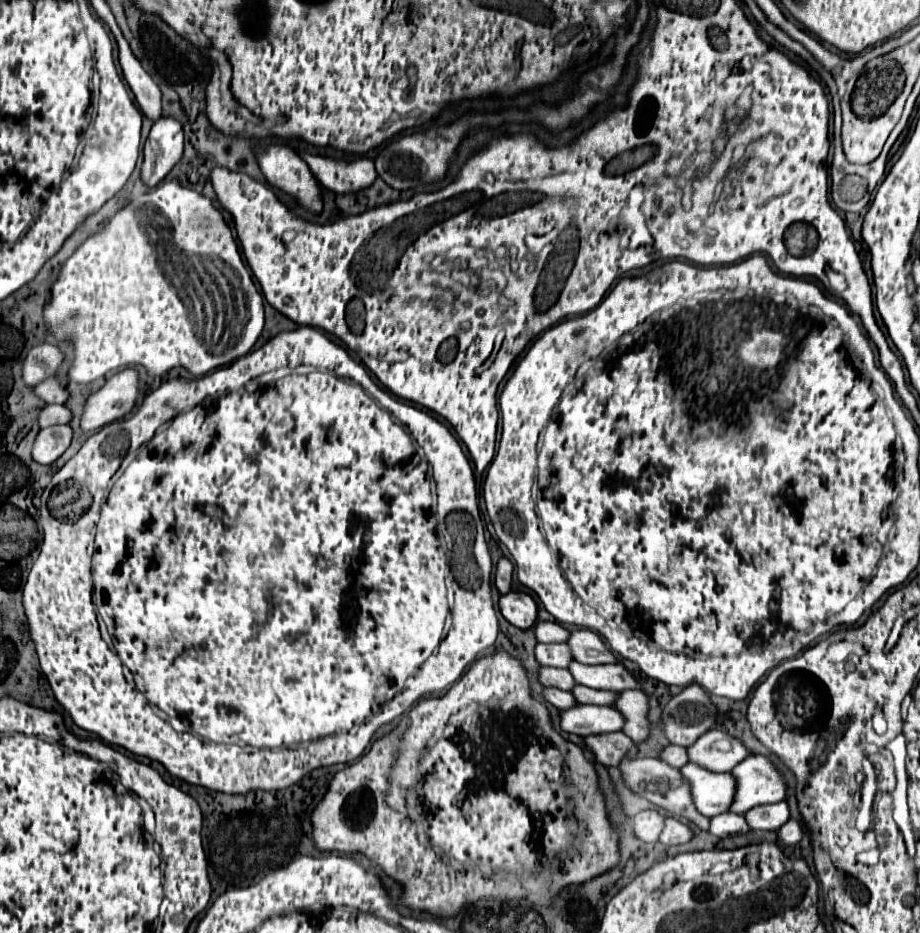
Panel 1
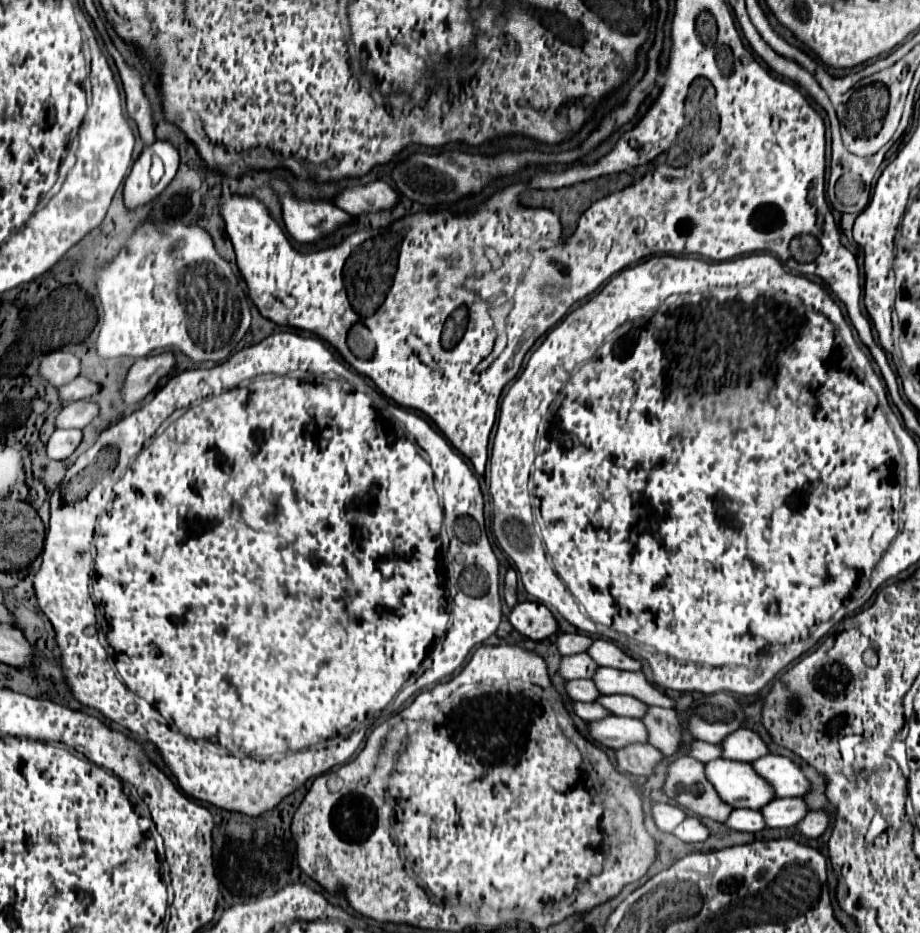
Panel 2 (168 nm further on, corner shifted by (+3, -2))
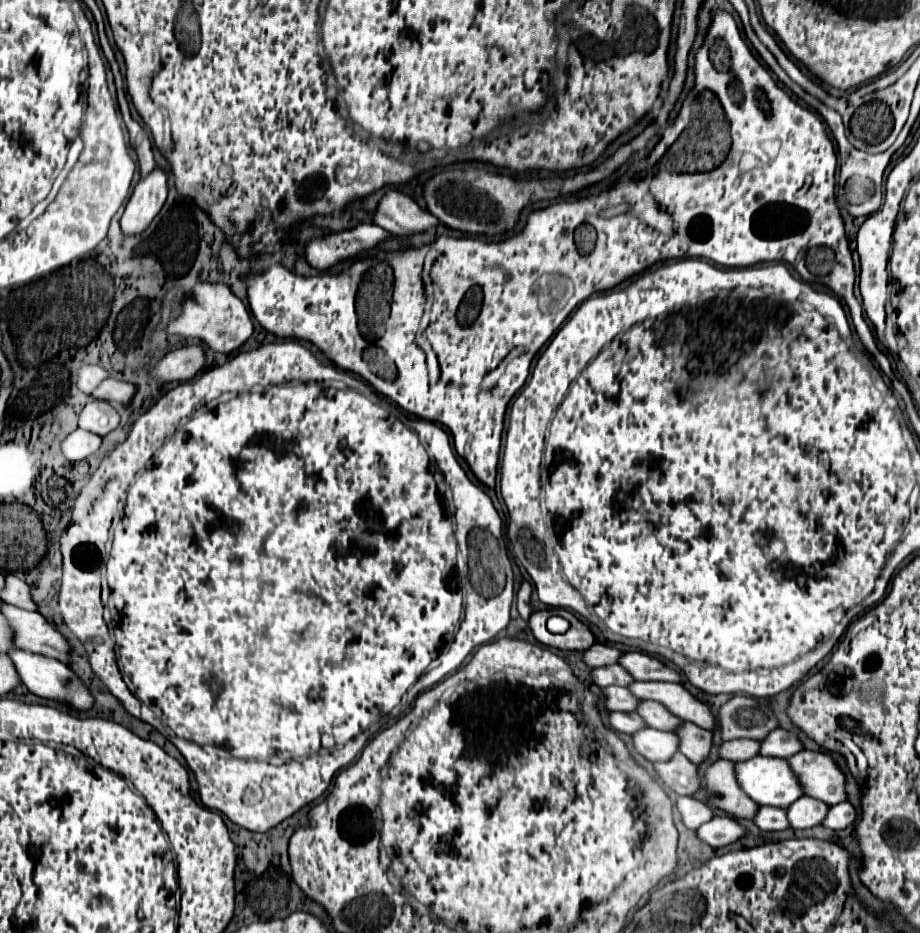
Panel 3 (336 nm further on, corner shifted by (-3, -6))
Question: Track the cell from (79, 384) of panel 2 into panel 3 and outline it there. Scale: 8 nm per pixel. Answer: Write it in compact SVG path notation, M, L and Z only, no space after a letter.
M106 379L94 393L96 399L102 401L118 401L118 403L130 403L136 395L136 385L120 379Z

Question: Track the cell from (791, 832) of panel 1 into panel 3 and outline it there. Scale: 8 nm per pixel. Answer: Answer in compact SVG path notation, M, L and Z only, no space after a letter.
M844 801L844 803L830 807L830 813L822 825L830 827L830 829L846 829L854 821L856 821L856 809L848 801Z

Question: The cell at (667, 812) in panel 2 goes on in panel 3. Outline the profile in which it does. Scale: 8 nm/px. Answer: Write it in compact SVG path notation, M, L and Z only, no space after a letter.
M678 797L676 807L678 807L682 821L688 829L696 829L714 817L714 807L710 803L694 799L694 797Z

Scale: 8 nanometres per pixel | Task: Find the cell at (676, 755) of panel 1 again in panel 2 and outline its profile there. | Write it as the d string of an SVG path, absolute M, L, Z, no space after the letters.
M692 741L690 749L688 749L688 757L700 761L700 763L708 763L716 757L720 757L720 745L710 745L710 743L702 743L702 741Z

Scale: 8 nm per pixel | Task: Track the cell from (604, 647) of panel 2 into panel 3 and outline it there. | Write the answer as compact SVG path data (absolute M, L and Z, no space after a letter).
M630 651L624 653L618 661L636 681L674 681L682 683L682 677L672 667L664 665L660 659L642 653L642 651Z

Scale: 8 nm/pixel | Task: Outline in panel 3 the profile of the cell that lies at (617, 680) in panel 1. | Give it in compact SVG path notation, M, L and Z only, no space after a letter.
M634 681L628 687L638 699L652 699L668 707L676 717L684 721L692 721L704 729L716 729L716 717L710 707L690 695L680 683L664 683L664 681Z

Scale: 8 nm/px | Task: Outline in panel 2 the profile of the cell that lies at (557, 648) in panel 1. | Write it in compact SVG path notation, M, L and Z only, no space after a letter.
M578 653L578 655L564 655L560 659L560 675L564 679L590 679L596 671L596 663L592 663L592 659L586 653Z

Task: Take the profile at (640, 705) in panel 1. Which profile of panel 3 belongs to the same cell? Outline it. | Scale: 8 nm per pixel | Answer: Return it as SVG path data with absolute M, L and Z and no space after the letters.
M682 723L676 733L680 737L680 753L684 753L696 765L706 761L712 747L712 731L706 731L694 723Z

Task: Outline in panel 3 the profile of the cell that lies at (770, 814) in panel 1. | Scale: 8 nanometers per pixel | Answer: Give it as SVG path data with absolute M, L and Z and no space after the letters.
M800 797L788 807L788 821L794 829L808 829L816 827L824 821L824 815L828 815L828 805L820 799L812 797Z

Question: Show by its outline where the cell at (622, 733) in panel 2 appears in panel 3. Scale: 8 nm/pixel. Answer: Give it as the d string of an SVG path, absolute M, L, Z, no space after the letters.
M642 729L632 735L634 737L634 747L640 755L644 755L648 761L670 761L678 753L678 743L676 733L670 731L658 731L658 729Z

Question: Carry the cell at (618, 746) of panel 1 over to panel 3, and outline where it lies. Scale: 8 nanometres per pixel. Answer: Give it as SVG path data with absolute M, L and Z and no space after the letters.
M680 753L672 761L654 763L654 767L664 785L676 791L678 795L692 795L698 793L702 787L702 777L698 775L698 767Z

